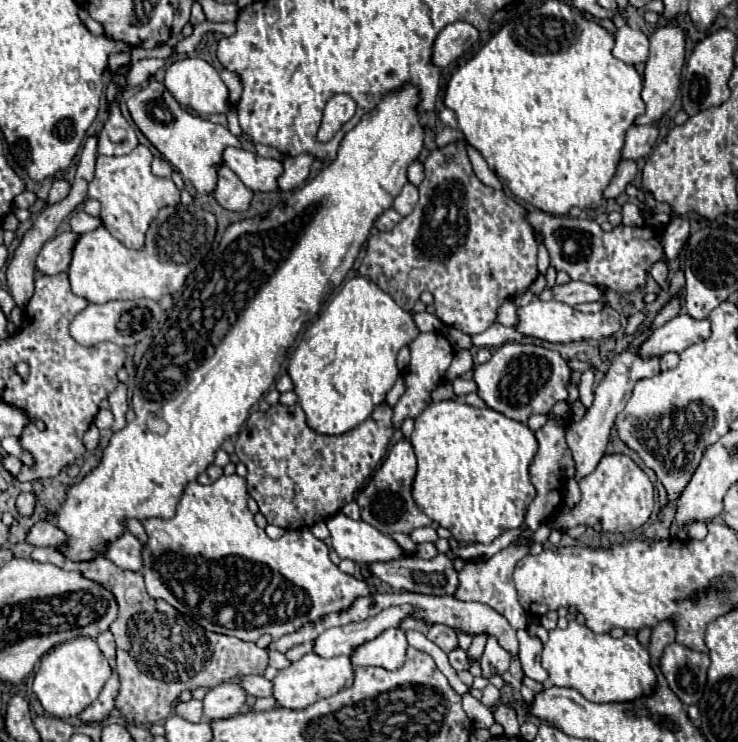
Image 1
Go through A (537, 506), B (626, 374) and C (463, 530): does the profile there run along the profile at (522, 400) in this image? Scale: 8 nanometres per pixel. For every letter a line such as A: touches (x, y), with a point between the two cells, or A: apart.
A: touches (555, 404)
B: apart
C: touches (505, 415)

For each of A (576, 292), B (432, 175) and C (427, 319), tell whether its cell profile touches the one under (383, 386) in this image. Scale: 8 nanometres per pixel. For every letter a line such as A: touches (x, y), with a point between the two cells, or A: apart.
A: apart
B: touches (384, 290)
C: touches (415, 323)

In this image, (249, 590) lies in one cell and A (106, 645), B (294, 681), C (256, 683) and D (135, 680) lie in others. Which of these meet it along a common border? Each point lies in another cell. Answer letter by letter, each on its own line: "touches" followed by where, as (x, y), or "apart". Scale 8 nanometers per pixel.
A: apart
B: apart
C: apart
D: touches (188, 616)

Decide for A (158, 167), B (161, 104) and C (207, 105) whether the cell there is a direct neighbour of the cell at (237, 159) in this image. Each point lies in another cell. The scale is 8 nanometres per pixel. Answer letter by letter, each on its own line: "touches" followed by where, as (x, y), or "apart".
A: apart
B: touches (229, 146)
C: apart

